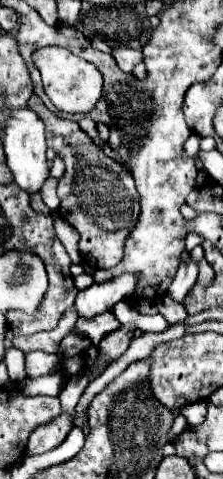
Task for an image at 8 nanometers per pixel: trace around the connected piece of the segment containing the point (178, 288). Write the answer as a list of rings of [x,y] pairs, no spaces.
[[[189,255],[187,259],[181,261],[181,265],[179,265],[175,279],[173,279],[173,283],[171,283],[169,291],[167,291],[167,295],[169,295],[173,301],[181,303],[181,301],[185,299],[185,295],[189,293],[189,289],[195,285],[197,275],[199,275],[197,261]]]

